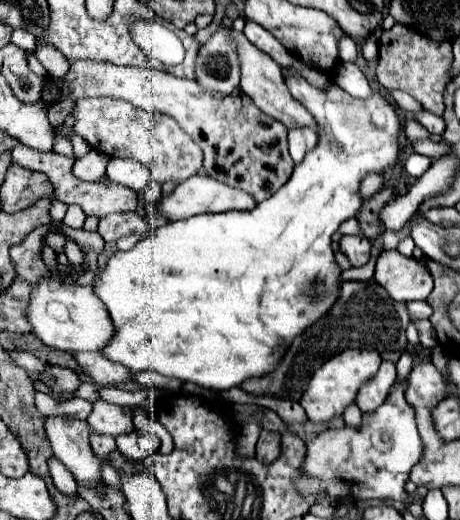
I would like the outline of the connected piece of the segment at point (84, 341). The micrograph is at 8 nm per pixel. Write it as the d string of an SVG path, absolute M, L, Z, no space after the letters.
M42 279L32 289L30 305L28 305L28 319L32 323L32 333L46 343L48 347L60 351L100 351L106 347L114 337L114 325L108 315L106 305L94 293L92 287L80 285L66 285L52 279Z

